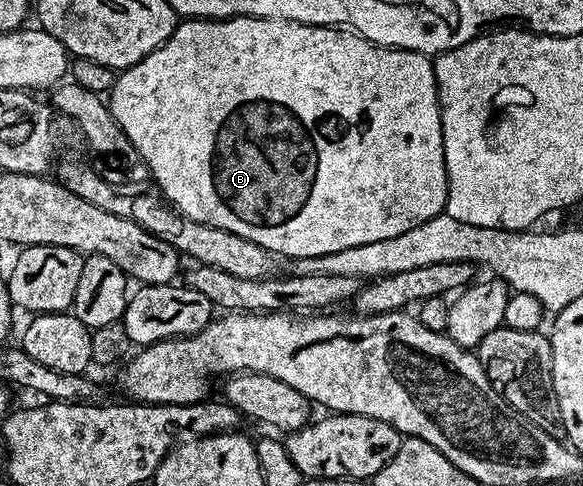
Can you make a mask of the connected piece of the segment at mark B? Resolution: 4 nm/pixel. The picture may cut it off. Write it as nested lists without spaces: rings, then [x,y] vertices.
[[[189,18],[180,21],[175,30],[149,56],[145,56],[128,70],[116,77],[109,91],[109,107],[117,124],[124,130],[125,136],[133,144],[139,154],[142,165],[151,169],[155,177],[154,185],[161,191],[162,197],[179,213],[198,222],[204,222],[217,228],[225,228],[229,232],[237,232],[237,236],[245,236],[245,240],[253,240],[253,244],[261,244],[261,248],[270,250],[276,256],[284,254],[287,260],[308,258],[309,256],[325,256],[333,252],[341,252],[345,248],[357,248],[357,244],[373,244],[377,240],[389,240],[389,236],[401,236],[401,232],[409,232],[417,224],[429,220],[433,216],[444,213],[447,205],[447,169],[445,168],[445,144],[443,143],[443,125],[439,108],[439,89],[435,83],[435,68],[432,59],[416,50],[396,50],[394,46],[379,46],[375,42],[362,38],[350,28],[338,26],[310,26],[304,22],[281,20],[280,18]]]

